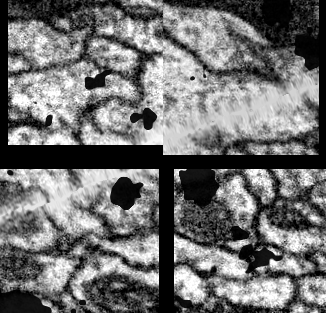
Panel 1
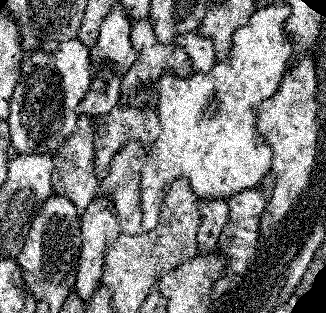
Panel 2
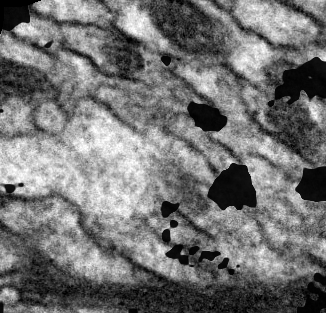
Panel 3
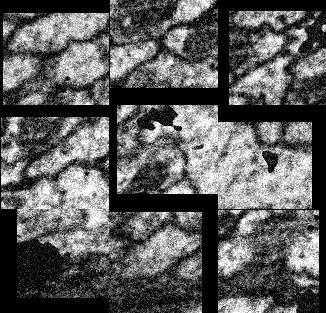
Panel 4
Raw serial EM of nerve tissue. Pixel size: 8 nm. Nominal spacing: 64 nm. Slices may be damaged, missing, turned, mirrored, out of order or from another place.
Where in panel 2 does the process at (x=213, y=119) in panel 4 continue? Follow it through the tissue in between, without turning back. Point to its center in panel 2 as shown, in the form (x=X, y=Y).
(x=210, y=135)

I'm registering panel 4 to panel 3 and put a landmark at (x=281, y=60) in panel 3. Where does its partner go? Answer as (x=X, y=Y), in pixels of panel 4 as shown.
(x=46, y=72)

